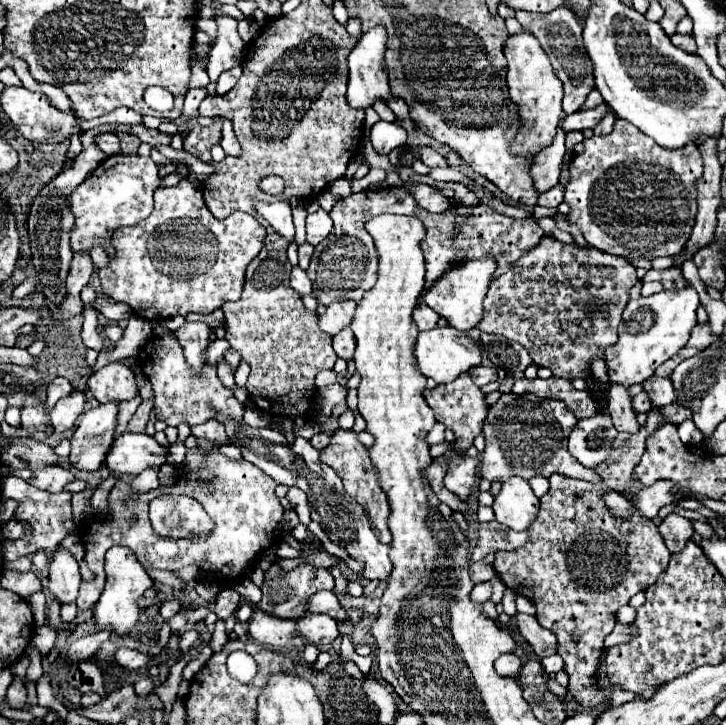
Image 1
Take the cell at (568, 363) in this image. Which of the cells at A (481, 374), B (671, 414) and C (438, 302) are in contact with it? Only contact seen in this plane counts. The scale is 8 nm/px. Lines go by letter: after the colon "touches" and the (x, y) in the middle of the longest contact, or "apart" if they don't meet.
A: apart
B: apart
C: touches (482, 303)

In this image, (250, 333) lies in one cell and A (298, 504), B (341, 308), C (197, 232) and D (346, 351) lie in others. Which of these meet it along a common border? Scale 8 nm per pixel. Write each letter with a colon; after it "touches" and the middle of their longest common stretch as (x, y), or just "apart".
A: apart
B: touches (322, 329)
C: touches (245, 272)
D: touches (333, 348)

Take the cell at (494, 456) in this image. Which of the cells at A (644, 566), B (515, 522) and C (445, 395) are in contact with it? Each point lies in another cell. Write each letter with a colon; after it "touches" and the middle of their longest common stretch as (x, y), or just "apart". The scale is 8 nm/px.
A: touches (580, 478)
B: touches (516, 476)
C: touches (484, 420)

